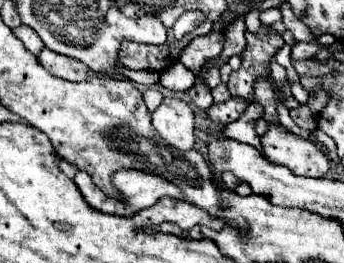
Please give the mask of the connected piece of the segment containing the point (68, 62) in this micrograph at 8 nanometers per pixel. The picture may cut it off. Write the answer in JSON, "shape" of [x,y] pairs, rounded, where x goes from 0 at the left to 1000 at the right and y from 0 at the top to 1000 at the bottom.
{"shape":[[[134,179],[116,194],[110,232],[122,240],[122,255],[140,278],[151,278],[174,300],[192,300],[192,308],[244,308],[256,293],[256,255],[244,240],[233,240],[227,224],[140,194]]]}

